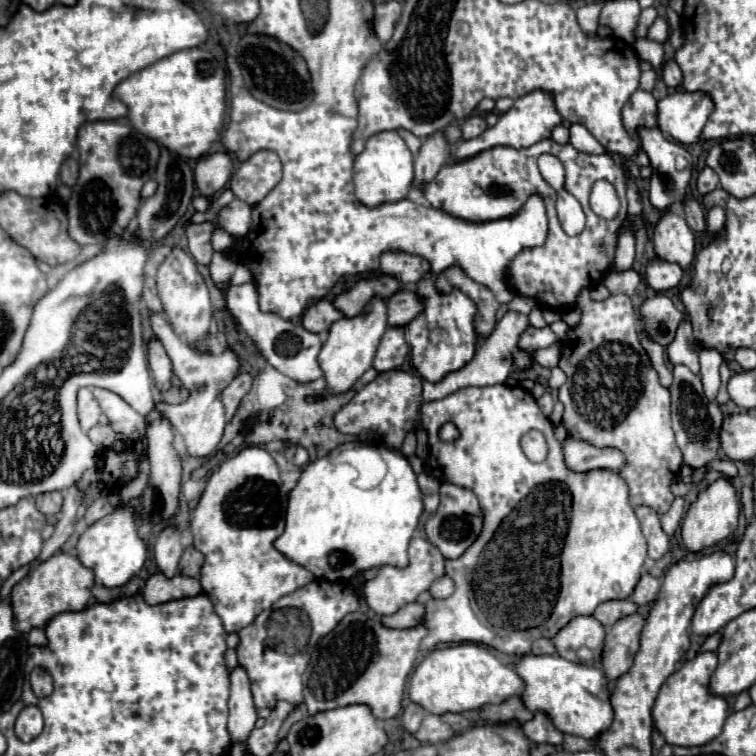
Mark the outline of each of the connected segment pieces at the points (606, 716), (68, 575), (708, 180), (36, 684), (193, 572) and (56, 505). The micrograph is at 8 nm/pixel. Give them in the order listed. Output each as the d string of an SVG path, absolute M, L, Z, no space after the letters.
M524 655L516 665L516 671L526 685L522 693L524 705L534 713L546 713L558 731L584 739L596 739L610 727L614 717L610 705L610 681L600 667L572 663L560 659L560 655Z
M56 553L52 559L38 563L20 583L14 585L10 601L16 615L16 629L30 631L32 627L44 627L54 615L64 611L82 611L90 601L90 589L94 587L92 569L84 567L76 555Z
M704 167L702 171L700 171L700 175L698 175L698 191L700 191L700 195L706 195L706 193L710 193L710 191L714 191L716 187L718 187L718 175L716 175L716 171L712 171L710 167Z
M36 667L30 675L30 683L32 683L32 691L38 695L38 697L44 697L44 695L50 695L52 689L54 689L54 683L52 683L52 677L42 669L42 667Z
M188 547L180 559L180 573L186 577L198 577L202 563L204 563L204 555L198 549Z
M52 491L52 493L44 493L44 495L36 495L36 507L44 513L44 515L56 515L62 509L62 491Z

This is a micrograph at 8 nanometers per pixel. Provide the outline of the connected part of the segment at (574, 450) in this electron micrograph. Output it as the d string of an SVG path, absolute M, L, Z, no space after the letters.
M566 437L564 441L566 465L574 471L592 471L592 469L612 469L618 471L624 467L624 455L612 447L592 447L582 439Z

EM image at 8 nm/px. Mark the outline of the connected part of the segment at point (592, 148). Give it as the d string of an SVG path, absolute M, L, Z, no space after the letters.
M572 125L570 127L570 143L578 149L578 151L584 151L584 153L600 153L600 151L606 151L596 139L594 135L582 127L582 125Z

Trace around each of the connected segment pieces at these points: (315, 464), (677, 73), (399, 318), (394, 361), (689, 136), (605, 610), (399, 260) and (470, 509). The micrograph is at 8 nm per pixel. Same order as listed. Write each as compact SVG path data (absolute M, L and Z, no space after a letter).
M364 443L340 445L326 457L320 457L302 469L302 475L288 497L284 533L274 541L274 547L296 565L312 571L314 577L326 581L348 581L370 567L406 567L408 543L418 527L422 509L416 473L402 453Z
M668 61L668 63L664 65L664 69L662 69L662 79L664 79L664 83L666 83L668 87L672 87L672 89L676 89L676 87L682 83L682 71L680 71L680 67L678 67L676 61Z
M414 289L396 291L396 295L392 295L392 299L388 299L388 323L390 325L408 325L422 309L424 309L424 301L416 299Z
M388 327L374 357L376 371L398 369L408 357L408 343L404 339L404 327Z
M676 93L658 101L658 129L682 145L700 141L700 131L712 113L706 93Z
M630 597L624 599L624 601L620 601L620 599L616 599L616 601L604 601L604 603L600 603L600 605L596 607L594 617L596 617L602 625L612 625L612 623L616 623L620 617L626 617L626 615L636 613L636 609L638 609L638 605L636 605Z
M386 251L380 259L380 271L394 275L404 285L416 285L428 271L428 261L406 251Z
M442 483L440 485L440 507L436 509L434 515L428 517L424 529L426 529L428 541L436 545L446 559L458 559L482 531L482 511L480 511L476 495L470 489L464 489L452 483Z

